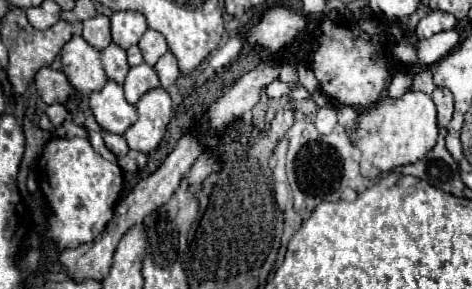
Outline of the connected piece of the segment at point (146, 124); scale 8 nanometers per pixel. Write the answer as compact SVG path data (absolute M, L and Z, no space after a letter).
M153 87L151 91L147 91L137 103L139 119L125 131L129 147L143 153L157 149L171 119L171 113L171 97L163 87Z

